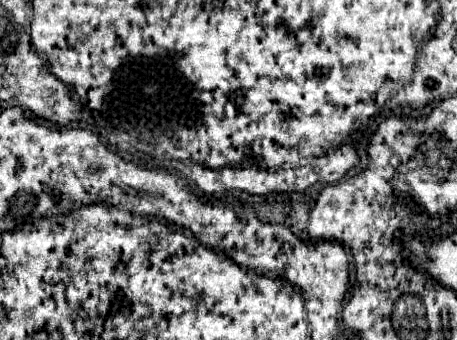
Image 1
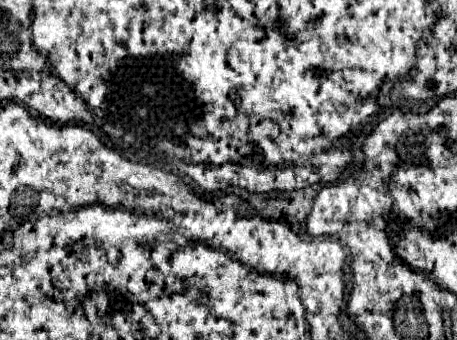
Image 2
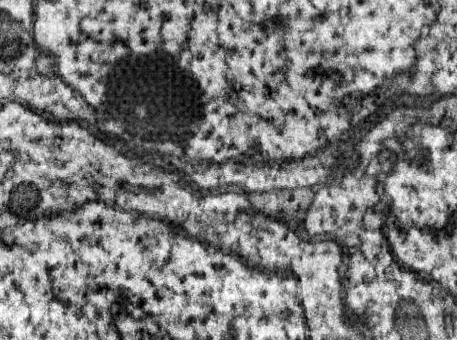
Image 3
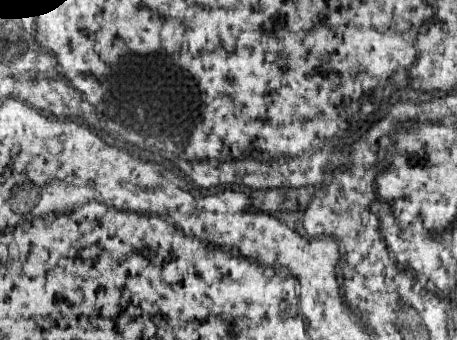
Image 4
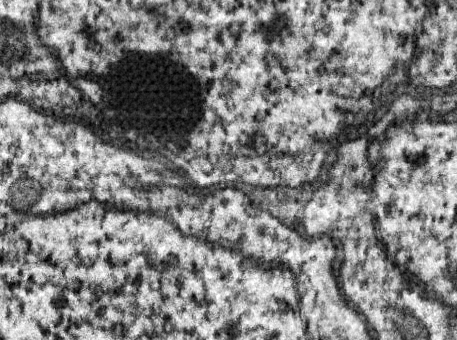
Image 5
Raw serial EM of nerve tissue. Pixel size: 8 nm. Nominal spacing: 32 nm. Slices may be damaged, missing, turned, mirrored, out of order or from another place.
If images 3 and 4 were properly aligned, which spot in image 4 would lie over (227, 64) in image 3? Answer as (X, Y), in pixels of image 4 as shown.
(227, 64)

